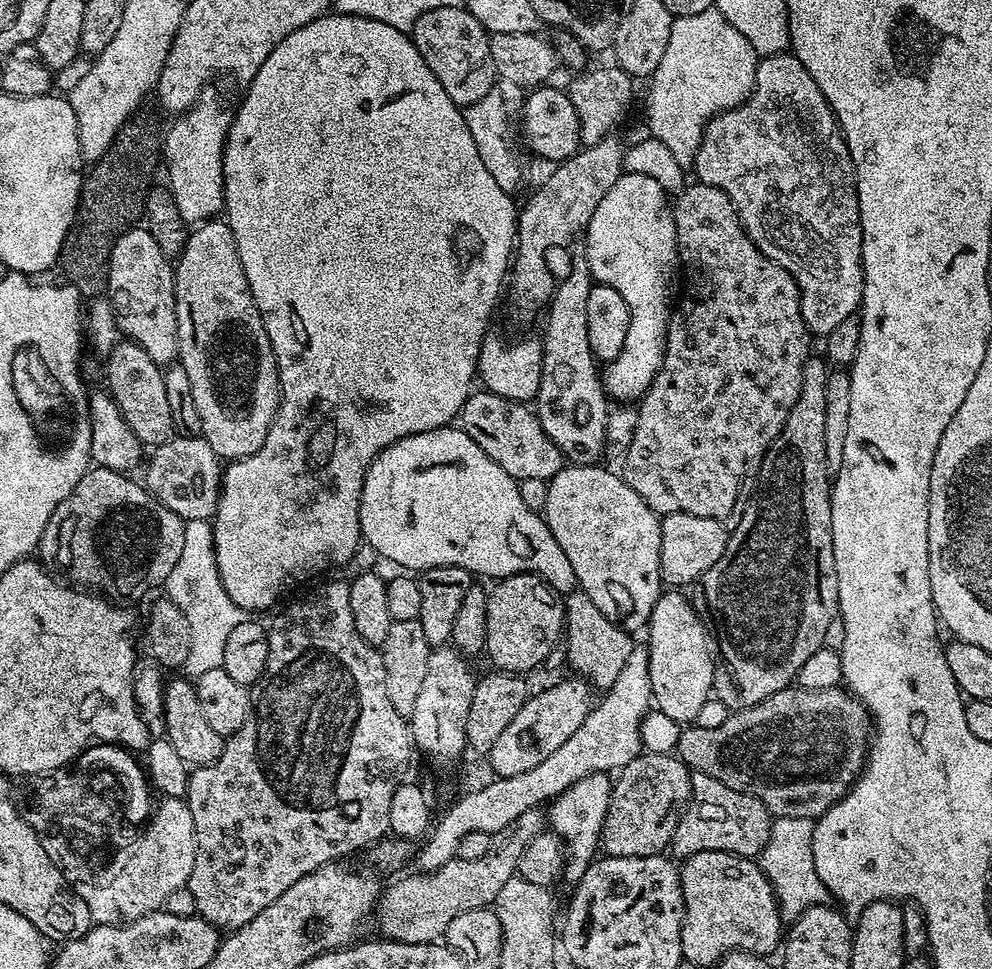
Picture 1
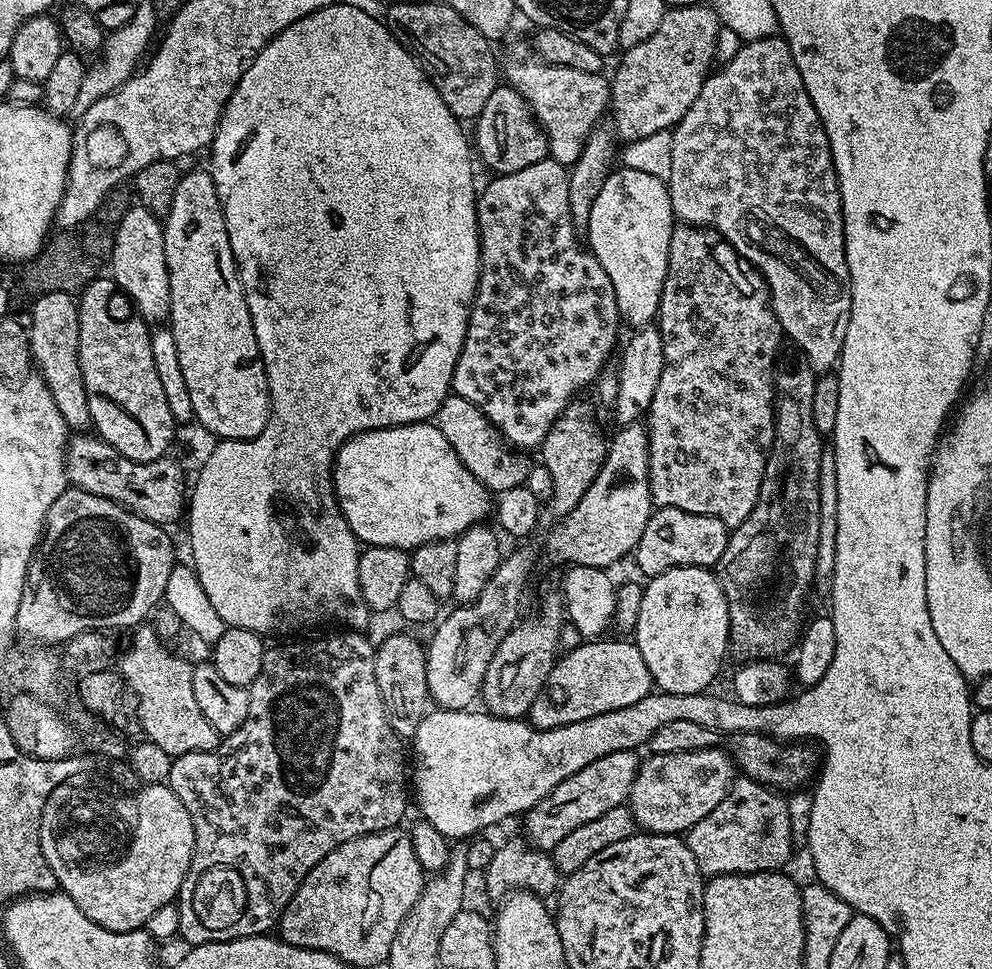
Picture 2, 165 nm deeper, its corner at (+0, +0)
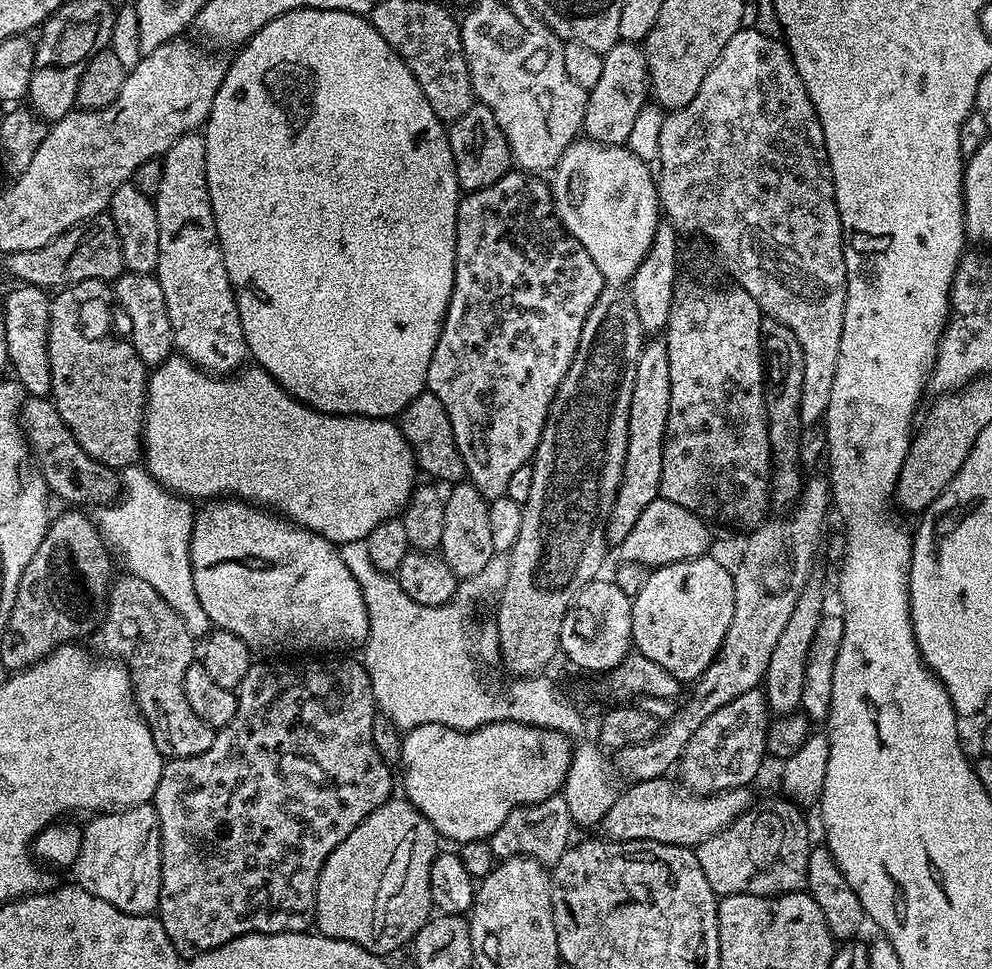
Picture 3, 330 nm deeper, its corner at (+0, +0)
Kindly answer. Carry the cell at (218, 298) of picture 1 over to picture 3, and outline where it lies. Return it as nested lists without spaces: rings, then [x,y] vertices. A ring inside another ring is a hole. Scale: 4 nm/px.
[[[199,131],[188,132],[182,138],[178,138],[178,142],[174,142],[174,146],[170,146],[170,150],[165,152],[162,157],[162,186],[158,186],[158,194],[154,198],[156,213],[158,214],[158,266],[154,273],[158,283],[162,286],[162,294],[166,294],[166,314],[170,314],[170,326],[172,327],[172,342],[175,351],[179,355],[184,356],[193,362],[204,362],[200,360],[216,360],[216,364],[220,370],[236,370],[241,367],[249,359],[250,353],[248,343],[242,334],[242,322],[238,314],[238,306],[236,305],[236,291],[232,289],[230,278],[226,274],[226,262],[222,258],[222,250],[218,242],[218,234],[216,233],[216,223],[214,222],[214,214],[210,206],[210,194],[208,193],[208,183],[206,182],[206,142],[203,135]]]

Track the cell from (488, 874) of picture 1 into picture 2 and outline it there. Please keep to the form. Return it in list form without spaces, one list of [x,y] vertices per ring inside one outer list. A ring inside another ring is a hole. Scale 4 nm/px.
[[[635,751],[606,754],[606,758],[598,758],[598,762],[590,762],[590,766],[582,766],[578,774],[570,774],[566,782],[554,786],[554,790],[550,790],[550,794],[546,794],[542,802],[538,802],[530,811],[523,813],[522,821],[524,820],[525,832],[523,835],[528,843],[534,848],[539,848],[541,852],[551,853],[552,849],[558,846],[558,842],[562,842],[566,834],[578,830],[578,826],[586,826],[586,822],[594,822],[594,818],[602,818],[606,810],[621,807],[627,801],[628,795],[632,793],[634,778],[640,769],[641,757],[636,755]]]

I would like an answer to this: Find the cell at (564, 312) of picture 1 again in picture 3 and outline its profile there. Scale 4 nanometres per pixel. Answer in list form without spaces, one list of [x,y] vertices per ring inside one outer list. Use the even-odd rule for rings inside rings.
[[[618,42],[610,51],[603,53],[602,74],[597,84],[588,89],[586,114],[584,115],[583,135],[590,140],[597,140],[599,144],[627,145],[630,129],[638,119],[638,110],[642,110],[650,100],[650,85],[648,82],[648,60],[644,56],[644,49],[636,42]]]

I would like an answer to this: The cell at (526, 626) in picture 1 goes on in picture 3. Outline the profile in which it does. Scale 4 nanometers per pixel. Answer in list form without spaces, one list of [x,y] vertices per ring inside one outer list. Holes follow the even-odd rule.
[[[652,338],[645,343],[634,370],[634,394],[630,398],[630,422],[626,442],[624,477],[608,519],[608,543],[619,546],[634,522],[638,522],[642,510],[660,496],[662,478],[662,450],[666,438],[666,422],[670,418],[670,366],[668,365],[668,341]]]

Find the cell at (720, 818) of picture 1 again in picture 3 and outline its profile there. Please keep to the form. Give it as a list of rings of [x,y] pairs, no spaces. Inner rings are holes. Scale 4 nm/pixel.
[[[757,799],[751,808],[730,826],[696,845],[694,851],[710,890],[723,898],[734,894],[780,896],[783,892],[807,889],[806,866],[814,841],[808,837],[808,824],[792,800]]]

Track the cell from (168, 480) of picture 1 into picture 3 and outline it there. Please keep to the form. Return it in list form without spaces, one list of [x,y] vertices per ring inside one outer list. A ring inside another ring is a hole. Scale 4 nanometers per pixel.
[[[28,396],[20,406],[20,431],[28,442],[28,451],[35,467],[48,485],[48,491],[60,500],[69,500],[69,505],[109,505],[121,495],[121,477],[113,469],[100,464],[74,438],[74,434],[62,422],[55,404],[48,396]]]

